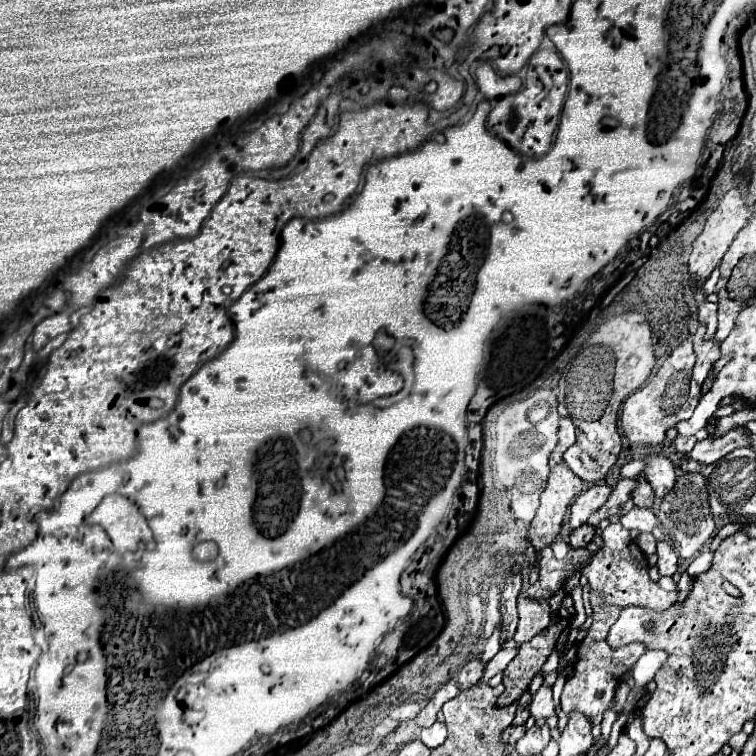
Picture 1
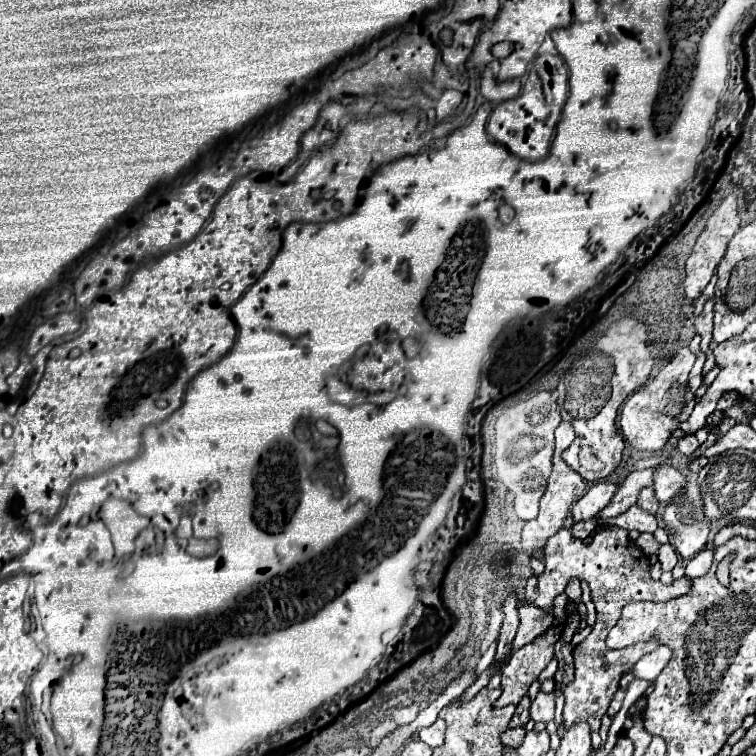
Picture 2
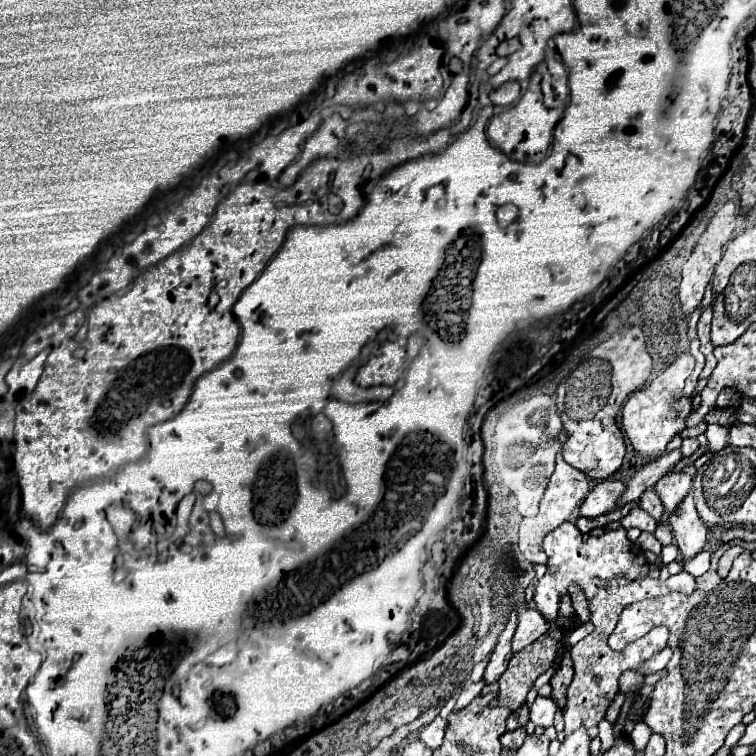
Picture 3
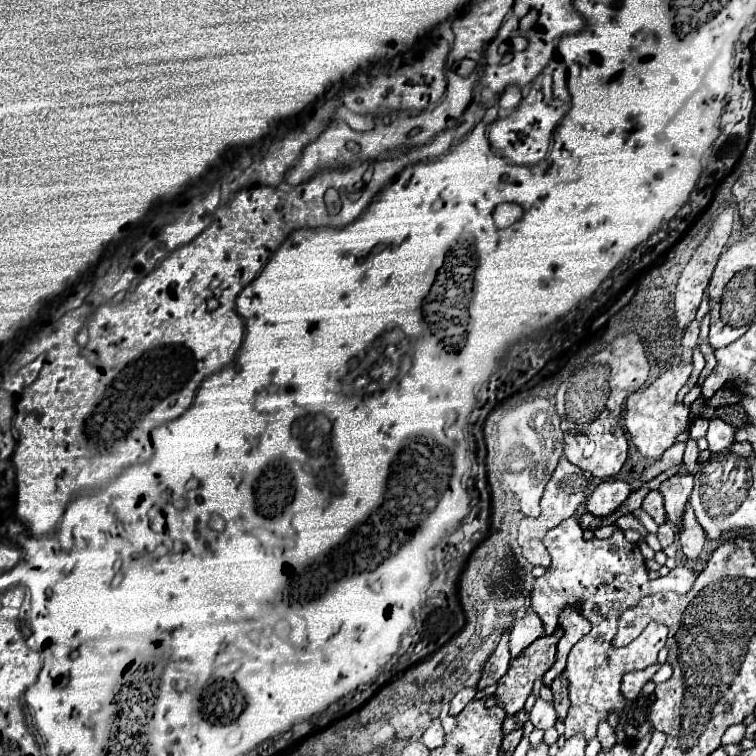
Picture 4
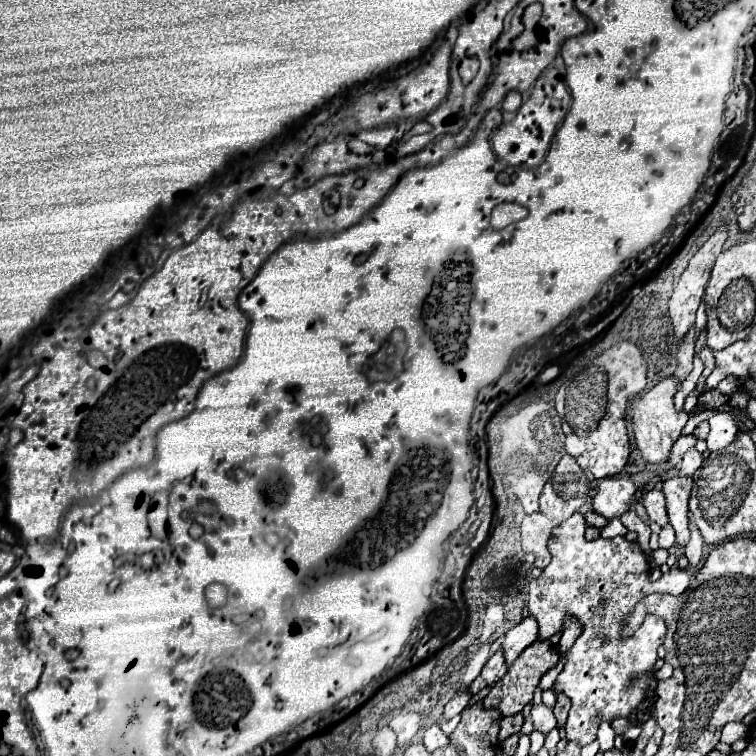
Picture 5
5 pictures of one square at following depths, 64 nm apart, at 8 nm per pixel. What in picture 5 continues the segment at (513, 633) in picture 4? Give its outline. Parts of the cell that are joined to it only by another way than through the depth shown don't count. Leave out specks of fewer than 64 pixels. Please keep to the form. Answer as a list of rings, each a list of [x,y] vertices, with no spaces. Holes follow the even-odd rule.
[[[526,616],[520,624],[510,628],[502,638],[502,652],[506,656],[508,666],[538,638],[538,624],[532,616]]]

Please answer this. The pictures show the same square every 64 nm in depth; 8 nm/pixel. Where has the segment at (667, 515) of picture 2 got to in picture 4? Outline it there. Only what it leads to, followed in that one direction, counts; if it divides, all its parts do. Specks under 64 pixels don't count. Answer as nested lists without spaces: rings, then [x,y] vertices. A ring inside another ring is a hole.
[[[686,504],[684,516],[682,516],[682,524],[680,524],[680,530],[678,530],[678,538],[680,538],[680,546],[682,546],[684,556],[690,562],[694,562],[700,556],[702,548],[704,548],[706,534],[702,530],[702,526],[698,524],[696,514],[694,514],[690,504]]]

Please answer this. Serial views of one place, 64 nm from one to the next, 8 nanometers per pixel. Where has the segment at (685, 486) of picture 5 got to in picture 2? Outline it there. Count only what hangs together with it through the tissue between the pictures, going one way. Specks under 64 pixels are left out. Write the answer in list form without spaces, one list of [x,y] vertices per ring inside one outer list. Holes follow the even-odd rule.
[[[662,462],[654,470],[654,490],[656,490],[656,498],[660,500],[660,504],[672,502],[674,494],[680,492],[682,486],[684,486],[684,476],[672,464]]]

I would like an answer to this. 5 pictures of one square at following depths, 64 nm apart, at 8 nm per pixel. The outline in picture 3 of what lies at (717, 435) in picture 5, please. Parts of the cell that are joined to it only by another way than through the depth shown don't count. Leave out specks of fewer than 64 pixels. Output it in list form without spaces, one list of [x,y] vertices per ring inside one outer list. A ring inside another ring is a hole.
[[[710,424],[708,430],[706,430],[706,436],[708,436],[708,442],[710,442],[710,452],[718,452],[718,450],[724,448],[724,426]]]

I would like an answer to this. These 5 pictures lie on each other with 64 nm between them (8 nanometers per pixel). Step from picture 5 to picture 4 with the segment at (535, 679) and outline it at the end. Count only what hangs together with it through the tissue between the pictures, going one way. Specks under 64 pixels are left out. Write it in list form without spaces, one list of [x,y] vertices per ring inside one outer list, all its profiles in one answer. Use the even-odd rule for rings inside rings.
[[[556,630],[550,636],[542,636],[532,646],[528,646],[520,656],[510,660],[510,668],[498,680],[498,690],[494,698],[488,700],[488,706],[498,704],[510,716],[520,712],[526,704],[526,698],[532,692],[534,680],[544,676],[554,664],[556,644],[560,638],[562,638],[560,630]]]

